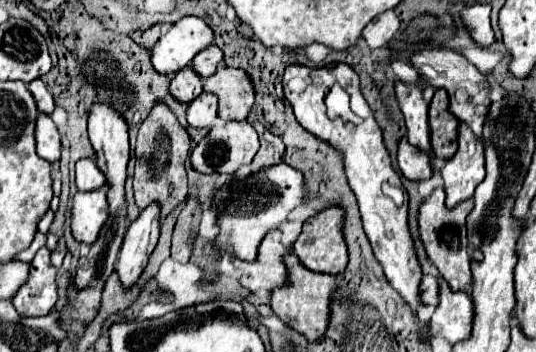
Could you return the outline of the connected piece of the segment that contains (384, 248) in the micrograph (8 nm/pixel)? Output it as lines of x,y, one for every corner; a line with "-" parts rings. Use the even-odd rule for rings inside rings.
292,64
286,68
286,74
284,74
284,94
286,94
288,102
292,104
294,116
302,124
302,128
308,130
312,136
328,142
336,152
340,152
340,156
344,160
344,172
348,178
348,186
352,188
352,192
356,196
358,210
362,216
362,226
364,226
364,232
372,244
374,256
382,264
388,282
416,310
418,306
422,306
420,292
418,292
422,272
420,272
420,264
416,260
414,244
412,244
412,238
408,232
408,220
406,220
408,210
406,210
406,206
396,206
388,196
382,194
382,188
380,188
382,182
390,182
394,186
402,186
402,182
400,182
400,176
392,170
388,150
382,142
382,130
376,124
376,120
374,120
374,116
360,92
358,74
348,64
332,64
328,68
308,68
308,66
-
334,82
340,82
340,86
350,94
350,110
362,118
362,124
350,128
338,120
328,118
324,96

